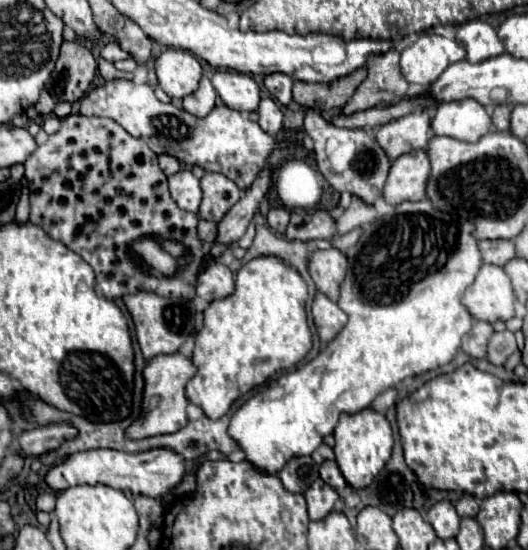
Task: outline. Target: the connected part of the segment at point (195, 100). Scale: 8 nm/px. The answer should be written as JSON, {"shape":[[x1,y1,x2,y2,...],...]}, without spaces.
{"shape":[[203,76,201,82,199,82,199,88,193,94,189,94,189,96,183,98,183,108,187,112,191,112,193,116,201,116,203,118,203,116,207,116,213,110,215,98,217,98,215,88,211,86,209,78]]}

